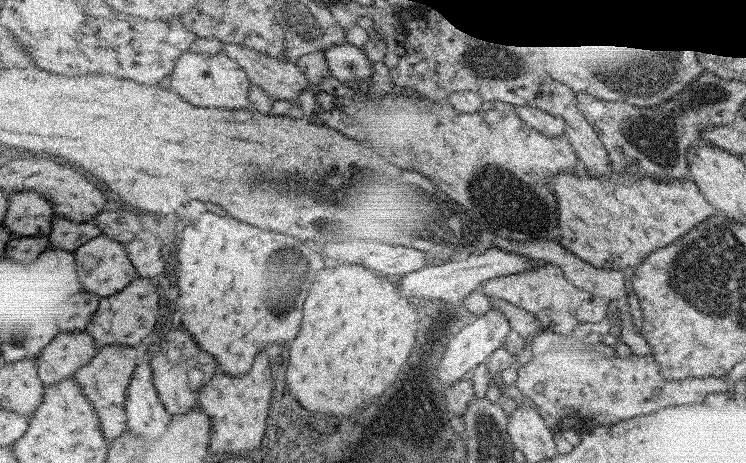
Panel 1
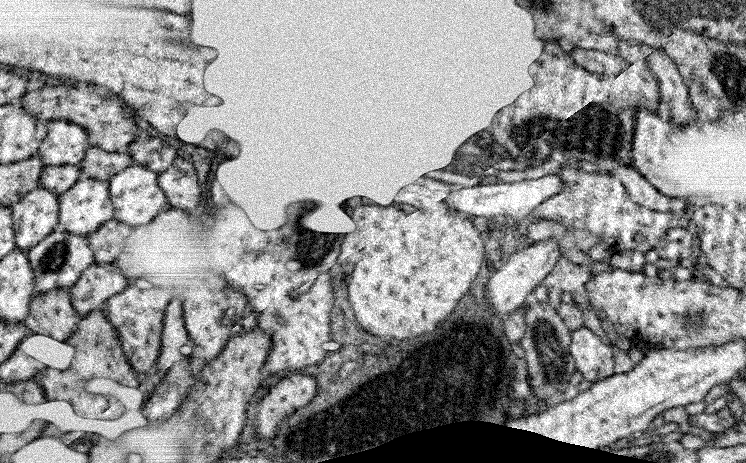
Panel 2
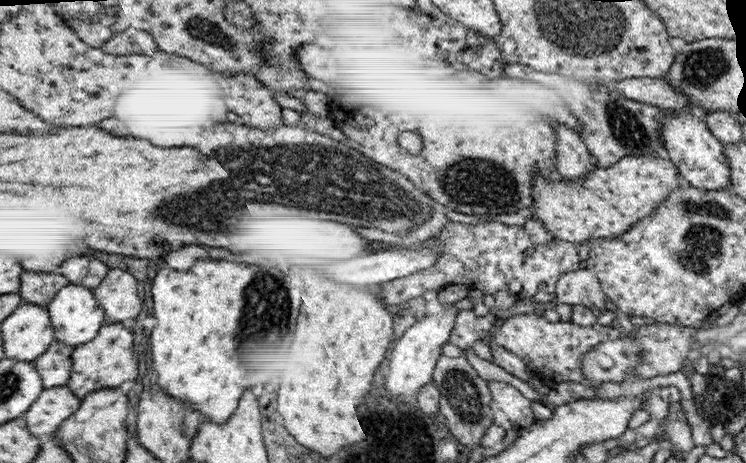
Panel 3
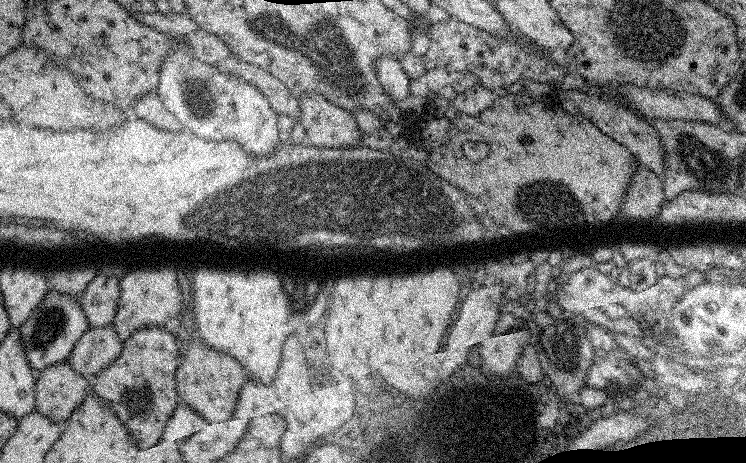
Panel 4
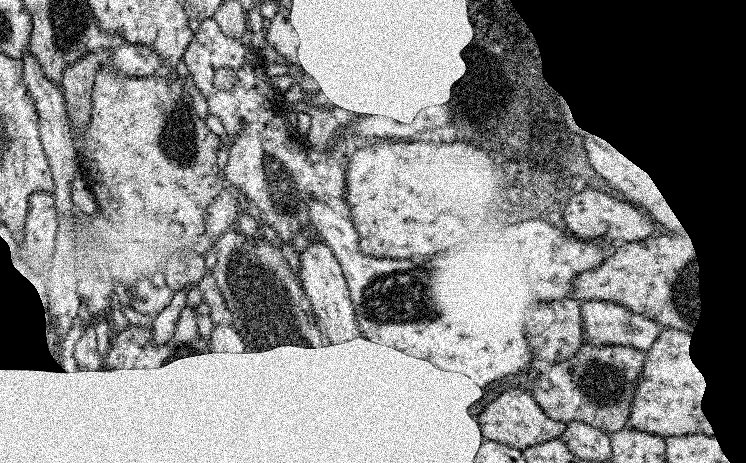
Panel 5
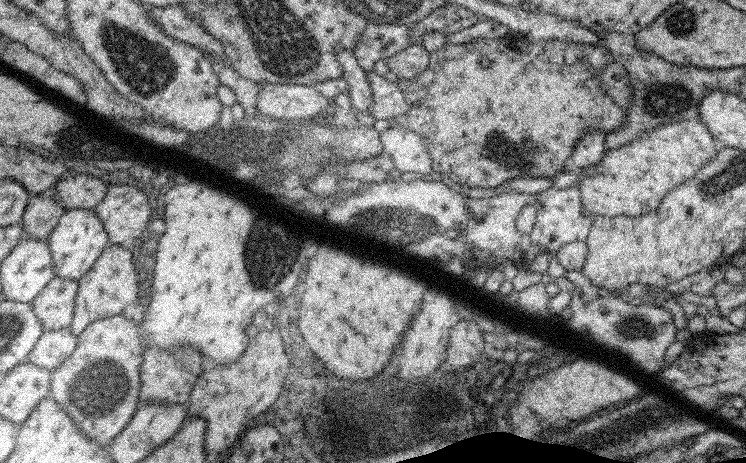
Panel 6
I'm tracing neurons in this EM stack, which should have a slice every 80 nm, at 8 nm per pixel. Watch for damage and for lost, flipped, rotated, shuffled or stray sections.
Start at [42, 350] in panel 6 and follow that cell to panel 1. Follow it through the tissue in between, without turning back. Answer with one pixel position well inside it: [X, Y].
[68, 352]

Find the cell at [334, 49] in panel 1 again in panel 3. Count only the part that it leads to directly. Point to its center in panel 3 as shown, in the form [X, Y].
[316, 62]

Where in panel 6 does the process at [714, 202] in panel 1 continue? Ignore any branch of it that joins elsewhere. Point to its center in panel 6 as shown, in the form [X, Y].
[729, 117]

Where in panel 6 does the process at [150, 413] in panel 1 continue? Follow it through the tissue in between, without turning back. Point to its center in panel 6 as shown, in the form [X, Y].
[156, 424]

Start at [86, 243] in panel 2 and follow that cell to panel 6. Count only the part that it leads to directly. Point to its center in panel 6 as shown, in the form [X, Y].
[8, 339]

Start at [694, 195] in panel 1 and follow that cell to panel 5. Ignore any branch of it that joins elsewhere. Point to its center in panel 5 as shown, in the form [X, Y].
[143, 9]

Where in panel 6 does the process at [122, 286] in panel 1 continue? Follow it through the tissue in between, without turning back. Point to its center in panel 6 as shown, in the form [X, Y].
[78, 241]

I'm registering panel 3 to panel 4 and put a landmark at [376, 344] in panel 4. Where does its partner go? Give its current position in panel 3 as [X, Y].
[328, 404]

